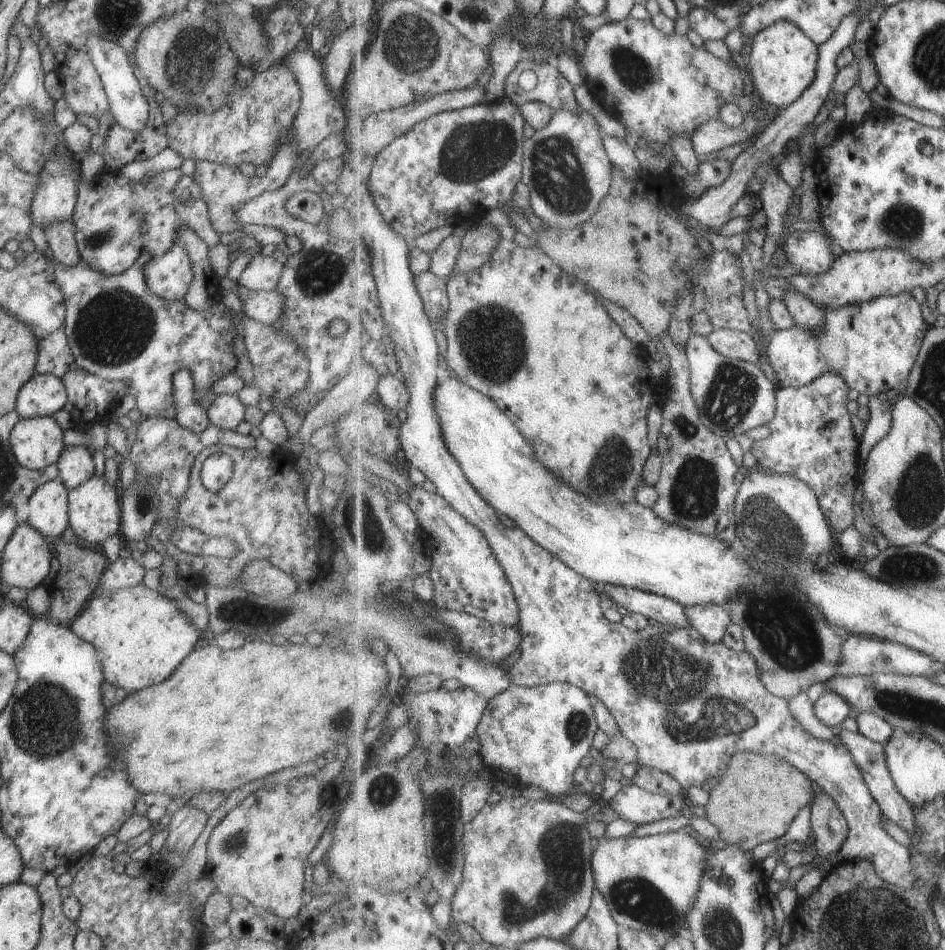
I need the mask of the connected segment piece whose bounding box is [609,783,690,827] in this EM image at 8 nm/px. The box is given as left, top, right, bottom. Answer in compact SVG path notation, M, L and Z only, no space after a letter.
M635 783L623 786L609 804L616 818L628 820L637 827L679 816L683 806L690 805L683 794L657 795Z

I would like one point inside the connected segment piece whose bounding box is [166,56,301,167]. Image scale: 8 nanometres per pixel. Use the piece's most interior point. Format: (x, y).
(244, 129)

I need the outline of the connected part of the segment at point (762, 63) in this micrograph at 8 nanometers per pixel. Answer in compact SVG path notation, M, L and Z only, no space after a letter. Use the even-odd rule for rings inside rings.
M778 20L754 36L749 55L753 84L768 104L779 110L799 100L817 76L820 45L793 21Z

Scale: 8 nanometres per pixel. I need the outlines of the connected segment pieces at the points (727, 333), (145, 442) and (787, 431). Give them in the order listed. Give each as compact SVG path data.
M714 329L707 336L717 352L750 363L759 363L758 344L751 333L731 329Z
M146 417L134 426L136 437L133 444L129 445L129 458L133 460L134 468L142 473L159 477L158 497L160 500L156 521L167 520L177 510L178 502L188 485L189 471L197 456L204 448L214 444L229 445L238 449L253 449L254 438L250 435L240 435L232 430L217 428L209 425L203 432L195 434L182 426L179 426L173 418Z
M835 371L824 372L813 382L799 388L780 386L776 392L776 415L767 425L771 434L766 439L753 442L751 447L759 461L759 468L772 473L792 474L810 484L820 498L821 508L825 516L828 516L833 532L839 534L853 527L855 516L859 511L859 507L855 505L855 494L857 494L857 486L862 482L862 474L859 470L861 442L855 436L851 414L847 410L849 389L850 386L844 376Z

